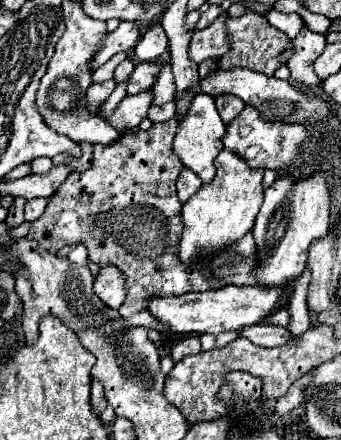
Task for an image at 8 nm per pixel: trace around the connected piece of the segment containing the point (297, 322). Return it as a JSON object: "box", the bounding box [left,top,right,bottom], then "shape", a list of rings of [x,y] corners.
{"box":[287,268,312,336],"shape":[[[306,268],[304,274],[300,276],[300,280],[296,280],[294,290],[288,300],[288,310],[291,318],[287,329],[290,330],[294,336],[303,334],[312,326],[306,304],[306,288],[308,288],[308,282],[310,282],[310,270]]]}

